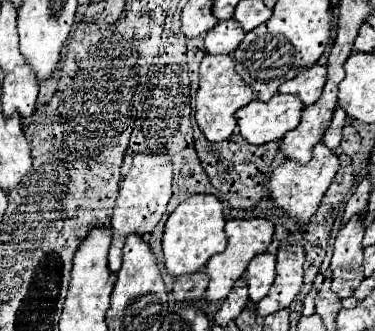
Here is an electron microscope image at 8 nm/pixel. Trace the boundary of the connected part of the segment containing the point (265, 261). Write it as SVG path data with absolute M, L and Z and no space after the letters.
M273 254L255 256L247 268L249 298L253 302L259 302L261 298L265 298L273 280L275 280L275 256Z

